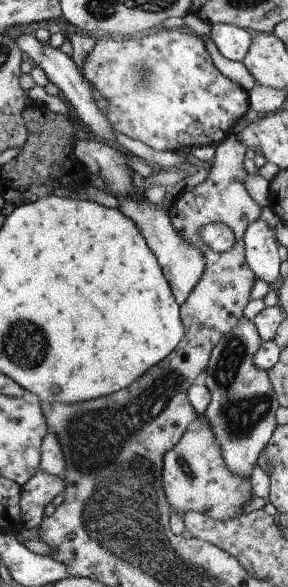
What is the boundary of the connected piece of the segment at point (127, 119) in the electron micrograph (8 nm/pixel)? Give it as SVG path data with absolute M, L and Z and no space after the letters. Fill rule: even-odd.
M167 28L152 35L121 37L120 39L97 37L97 43L87 54L81 75L99 93L108 99L105 117L110 127L131 139L145 143L157 151L173 151L192 145L221 143L233 123L245 115L248 109L248 92L224 75L213 65L204 41L184 28Z

